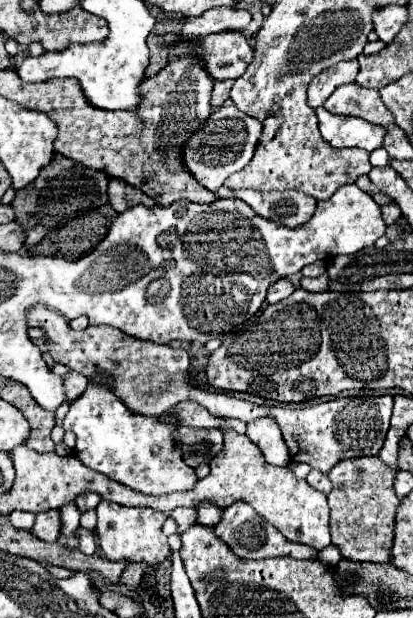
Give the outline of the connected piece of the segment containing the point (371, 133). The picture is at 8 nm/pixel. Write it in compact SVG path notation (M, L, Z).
M318 107L316 115L320 121L322 139L332 147L360 147L372 153L384 143L384 129L374 123L346 115L332 115L324 107Z

